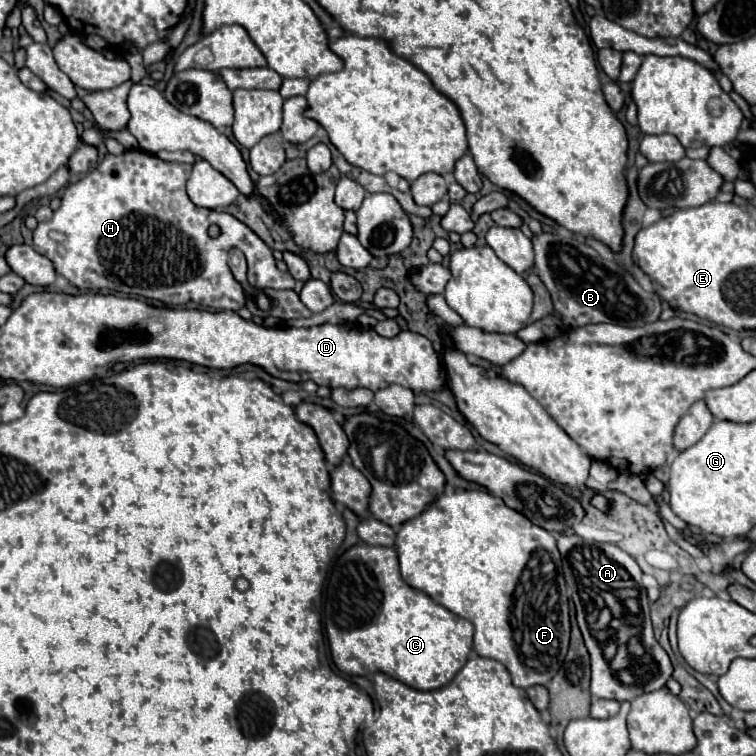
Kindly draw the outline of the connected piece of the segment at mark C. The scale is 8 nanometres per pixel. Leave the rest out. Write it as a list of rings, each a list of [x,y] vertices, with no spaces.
[[[362,541],[344,551],[326,575],[324,627],[332,659],[342,673],[366,677],[376,671],[382,671],[406,683],[408,687],[422,691],[444,687],[454,679],[454,675],[468,661],[474,637],[474,625],[470,621],[454,615],[434,599],[430,599],[426,593],[404,583],[404,579],[400,577],[398,553],[394,547],[372,547]]]

